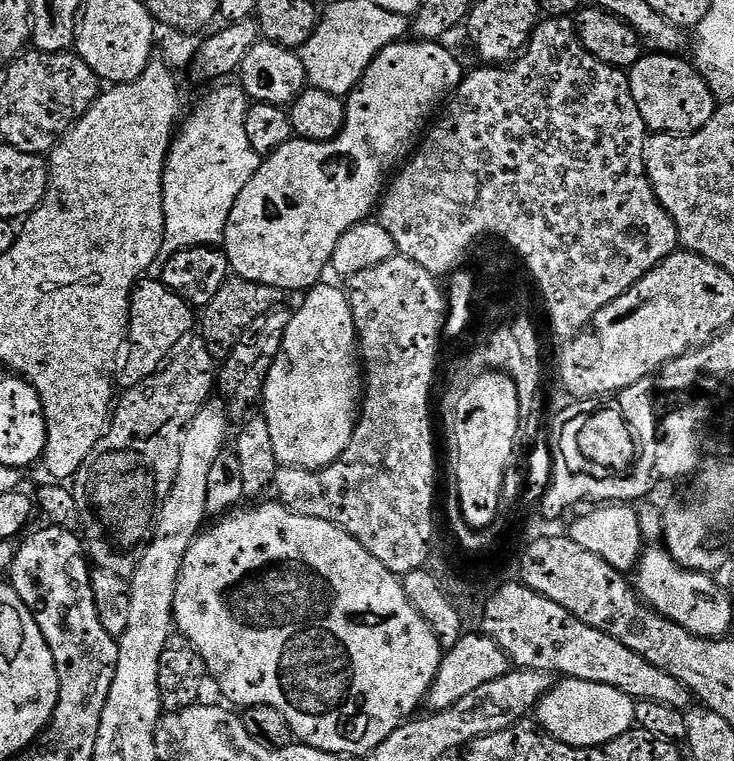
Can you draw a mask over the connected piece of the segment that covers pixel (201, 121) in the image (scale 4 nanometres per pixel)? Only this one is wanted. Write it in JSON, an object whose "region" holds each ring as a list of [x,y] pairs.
{"region":[[[224,82],[213,88],[216,89],[205,98],[204,105],[194,109],[192,117],[189,120],[187,117],[179,125],[168,152],[162,182],[166,218],[164,252],[168,254],[183,252],[185,248],[219,245],[224,239],[226,222],[230,218],[230,210],[234,210],[238,194],[242,194],[246,182],[250,182],[250,178],[254,178],[254,174],[260,169],[262,157],[250,146],[246,136],[246,116],[250,105],[248,95],[236,82]]]}

